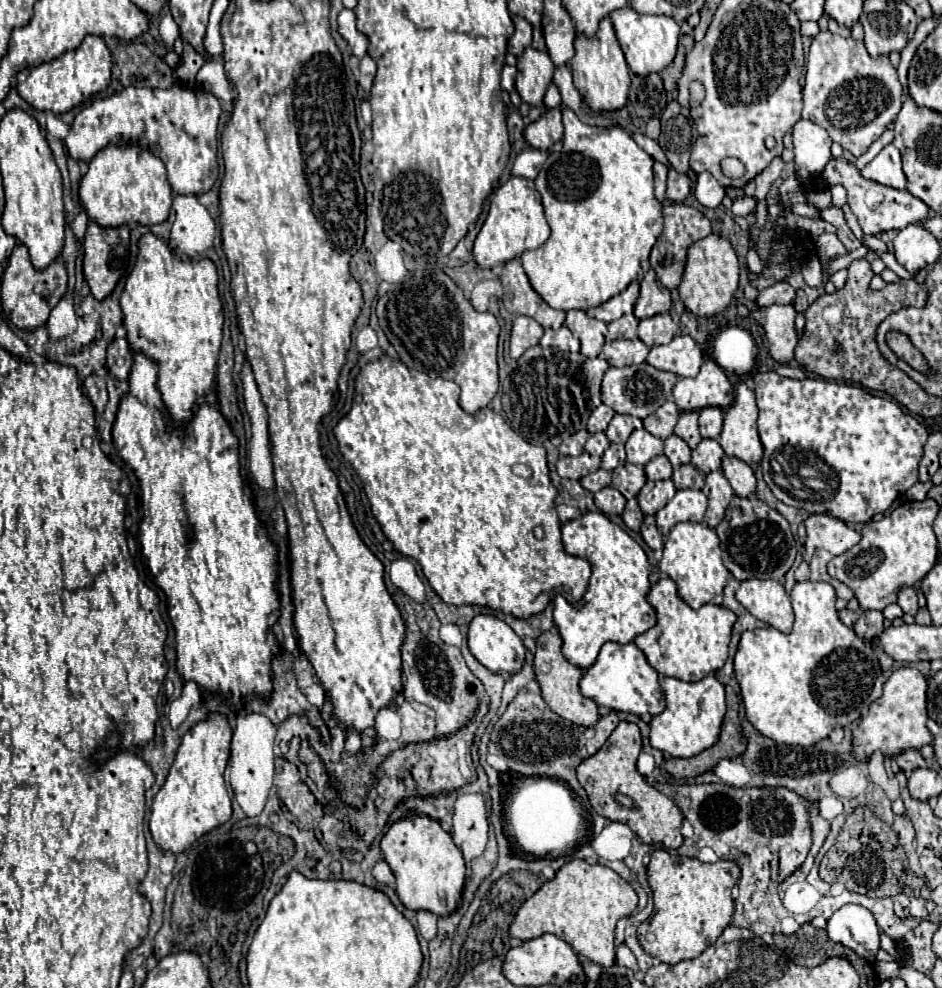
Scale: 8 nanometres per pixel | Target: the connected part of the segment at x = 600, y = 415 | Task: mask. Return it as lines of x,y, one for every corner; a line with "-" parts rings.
600,398
600,406
590,414
590,420
586,422
586,426
576,426
576,430
585,429
590,434
596,434
596,432
604,432
610,420
614,416
614,410
610,406
604,406

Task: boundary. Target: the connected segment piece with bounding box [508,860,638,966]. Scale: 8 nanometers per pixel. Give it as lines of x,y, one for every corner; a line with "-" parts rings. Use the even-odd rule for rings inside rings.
586,860
566,862
552,880
544,882
532,898
528,898
510,924
510,936
518,940
538,938
546,932
562,938
584,960
600,966
616,962
614,928
616,922
636,910
638,896
632,886
622,880
614,870
602,864
588,864

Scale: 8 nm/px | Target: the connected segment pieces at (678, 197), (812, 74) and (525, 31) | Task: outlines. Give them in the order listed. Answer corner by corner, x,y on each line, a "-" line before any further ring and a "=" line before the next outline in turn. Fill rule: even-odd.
668,168
668,180
666,180
666,198
672,202
682,202
690,194
690,178
686,174
676,172
674,168
=
818,32
812,38
806,60
804,110
802,116
830,130
830,98
832,98
832,140
854,156
862,156
874,140
894,122
902,106
902,84
888,56
872,58
864,42
842,38
832,32
=
512,16
512,20
514,20
514,34
508,40
508,52
520,56
524,48
528,48
532,42
532,26
520,16

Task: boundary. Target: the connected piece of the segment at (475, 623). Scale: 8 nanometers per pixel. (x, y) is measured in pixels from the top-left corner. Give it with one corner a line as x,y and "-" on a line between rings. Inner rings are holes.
478,614
468,626
468,646
480,664
492,672
518,672
524,664
526,648
518,634
492,614

